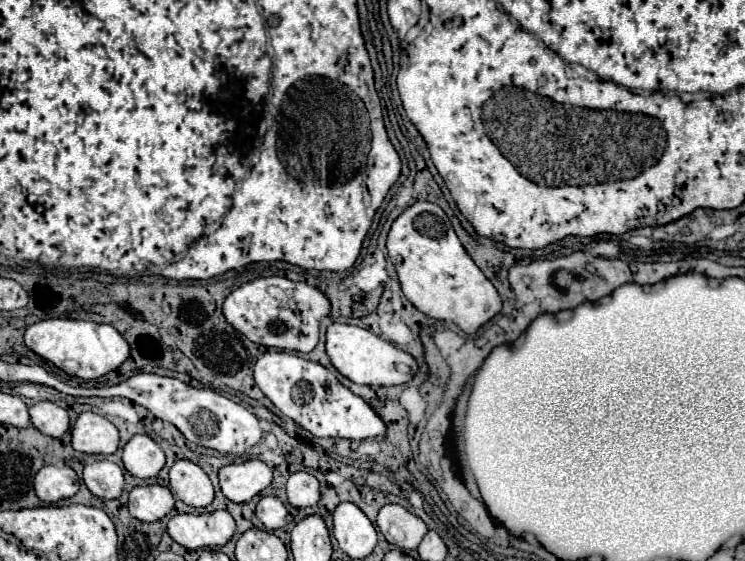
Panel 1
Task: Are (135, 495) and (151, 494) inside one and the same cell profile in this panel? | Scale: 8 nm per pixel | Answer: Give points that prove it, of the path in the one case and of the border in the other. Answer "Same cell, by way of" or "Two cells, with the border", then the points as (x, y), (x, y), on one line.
Same cell, by way of (143, 492)

